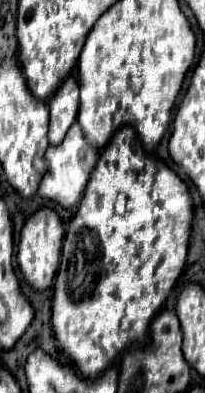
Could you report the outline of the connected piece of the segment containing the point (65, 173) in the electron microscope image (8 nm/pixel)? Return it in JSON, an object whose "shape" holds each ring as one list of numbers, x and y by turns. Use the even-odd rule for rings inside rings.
{"shape":[[74,123,60,145,48,147,46,159,48,159,48,171,46,171,46,175,42,177,38,195,40,195,42,199,60,203,64,209,76,207,76,205,80,203,82,195,84,195,86,183,88,183,88,179,90,179,90,171,94,169,94,163,98,161,98,151,96,151,92,145,86,143,80,125]]}

